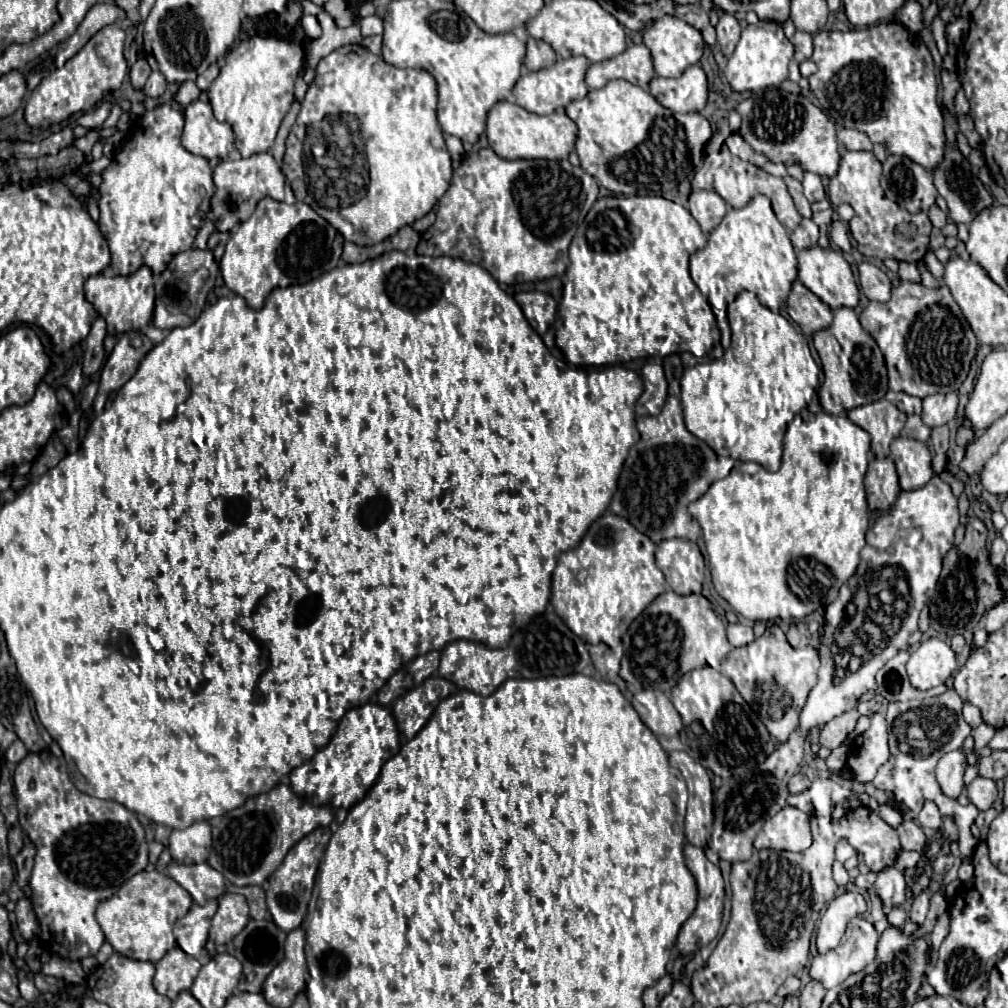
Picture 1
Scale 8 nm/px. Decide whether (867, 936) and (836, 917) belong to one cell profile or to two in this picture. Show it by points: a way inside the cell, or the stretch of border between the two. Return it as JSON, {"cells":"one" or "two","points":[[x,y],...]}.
{"cells":"two","points":[[815,954],[826,954],[826,952],[836,948],[842,941],[848,927],[848,922],[852,918],[866,915]]}

